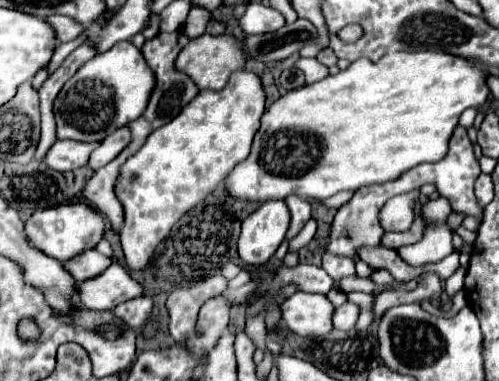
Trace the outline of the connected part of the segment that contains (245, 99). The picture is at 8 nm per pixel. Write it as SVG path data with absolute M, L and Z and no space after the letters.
M235 70L227 82L227 86L219 92L199 92L193 102L189 102L175 120L155 130L147 142L133 154L123 166L119 180L115 184L117 198L123 202L125 208L125 224L119 232L121 248L125 252L125 262L129 270L139 272L147 266L149 258L153 256L157 244L169 234L171 226L195 204L205 200L223 180L225 176L249 156L251 140L259 130L261 116L265 112L265 88L261 78L249 70Z

